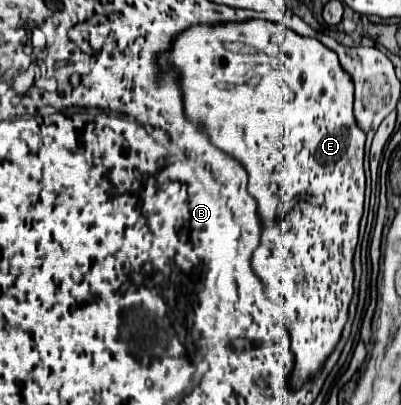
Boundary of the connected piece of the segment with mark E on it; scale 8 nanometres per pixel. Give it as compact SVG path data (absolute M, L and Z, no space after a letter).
M258 19L256 21L244 21L244 23L232 23L232 25L226 23L226 25L196 25L196 27L190 27L176 37L172 49L168 53L164 53L160 57L160 61L172 63L180 73L180 85L182 85L182 91L184 91L186 115L210 133L210 141L214 145L218 145L222 151L226 151L228 155L238 159L244 165L244 169L248 171L248 177L250 177L248 191L258 201L258 213L260 213L262 223L264 223L260 247L254 251L254 257L252 257L252 269L256 271L258 277L262 277L266 295L274 303L284 307L284 319L288 323L290 337L292 337L292 351L296 355L296 367L294 367L294 375L290 379L290 385L300 387L304 381L308 381L312 375L316 375L322 369L326 357L334 351L334 347L340 339L340 333L342 333L348 321L349 305L354 294L352 257L354 257L358 244L359 225L364 212L366 178L363 163L366 135L364 135L364 131L358 129L354 115L352 115L352 103L354 103L352 79L346 71L342 71L336 53L330 51L328 47L324 47L320 41L310 39L310 37L300 37L294 31L288 31L278 23L258 21Z

